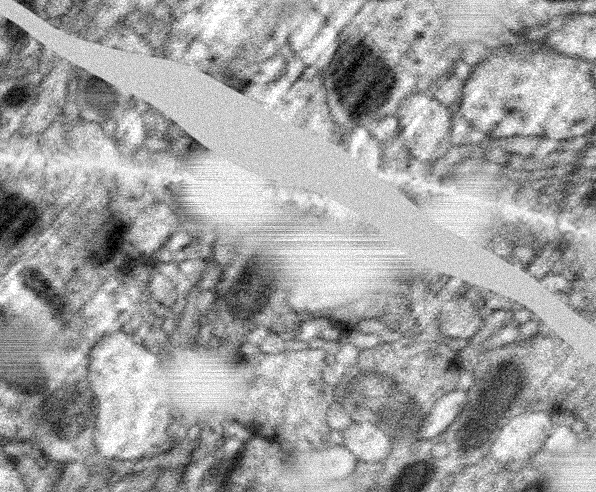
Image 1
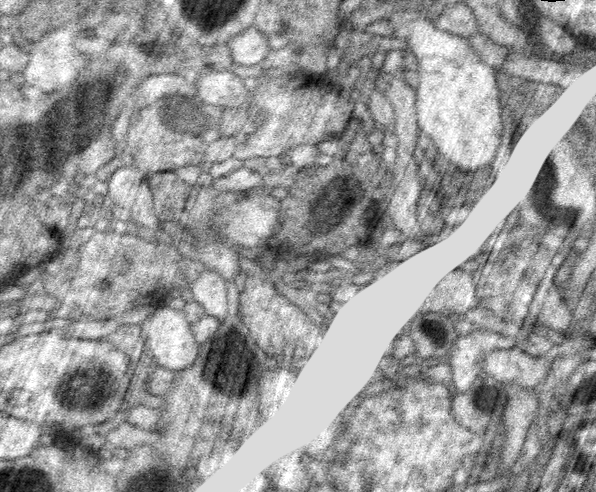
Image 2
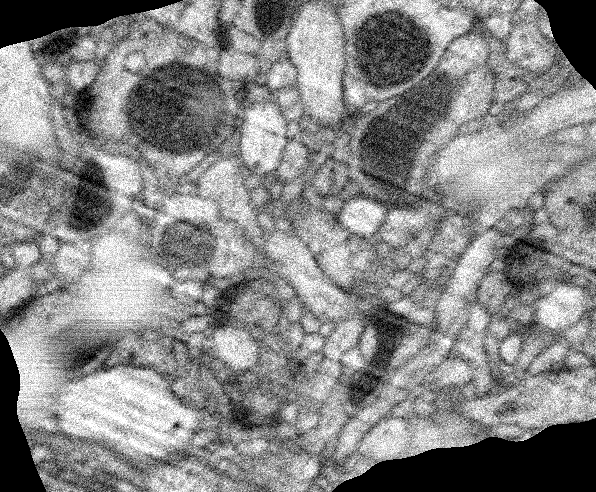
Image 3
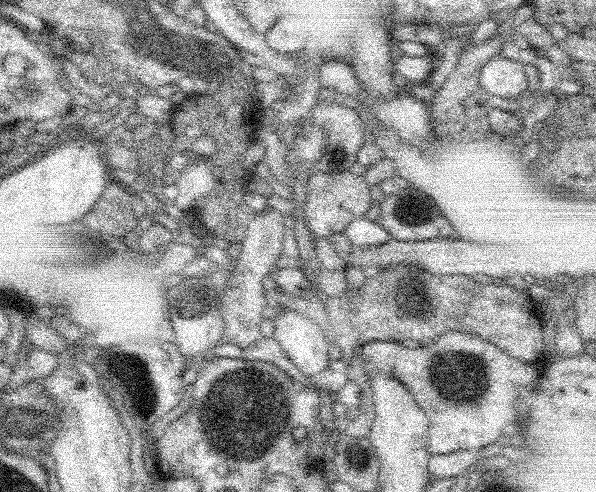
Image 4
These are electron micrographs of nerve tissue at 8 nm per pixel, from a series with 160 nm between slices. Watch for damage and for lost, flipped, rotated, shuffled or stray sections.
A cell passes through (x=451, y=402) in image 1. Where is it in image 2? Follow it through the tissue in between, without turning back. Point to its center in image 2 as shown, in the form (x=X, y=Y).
(x=157, y=87)

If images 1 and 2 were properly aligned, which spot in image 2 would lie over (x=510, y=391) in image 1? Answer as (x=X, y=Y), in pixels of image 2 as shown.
(x=68, y=116)

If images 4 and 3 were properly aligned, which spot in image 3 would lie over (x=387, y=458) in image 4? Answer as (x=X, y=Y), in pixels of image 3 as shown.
(x=289, y=16)

